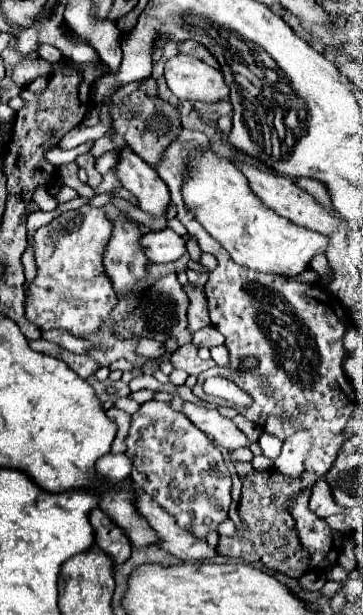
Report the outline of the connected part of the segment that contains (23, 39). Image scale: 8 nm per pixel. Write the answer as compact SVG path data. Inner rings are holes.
M34 27L20 29L16 33L16 49L22 55L30 55L34 49L38 49L38 31Z

